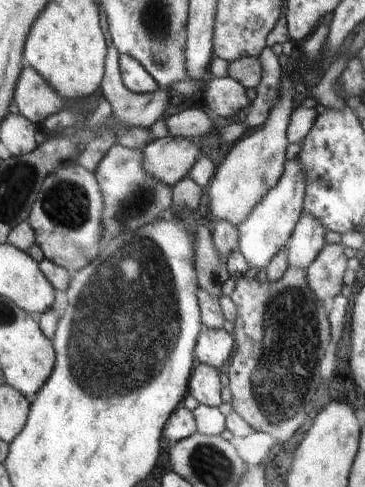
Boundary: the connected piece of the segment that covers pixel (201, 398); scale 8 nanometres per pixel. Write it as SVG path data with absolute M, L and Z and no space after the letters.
M199 363L194 368L193 377L190 380L189 392L200 405L208 407L220 407L220 380L213 367Z

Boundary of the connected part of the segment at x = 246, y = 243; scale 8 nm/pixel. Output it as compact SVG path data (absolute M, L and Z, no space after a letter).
M297 158L289 160L285 166L280 183L268 192L261 202L252 210L245 222L238 224L238 251L244 255L250 267L266 269L270 260L289 243L294 228L303 215L305 198L305 169Z

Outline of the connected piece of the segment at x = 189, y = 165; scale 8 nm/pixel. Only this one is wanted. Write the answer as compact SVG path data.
M168 136L152 140L141 154L146 170L157 178L159 184L173 188L187 178L202 150L190 140Z

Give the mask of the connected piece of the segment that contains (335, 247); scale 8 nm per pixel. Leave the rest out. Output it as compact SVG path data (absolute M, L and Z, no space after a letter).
M342 244L325 245L316 259L305 269L309 288L322 302L331 302L341 294L348 258Z

